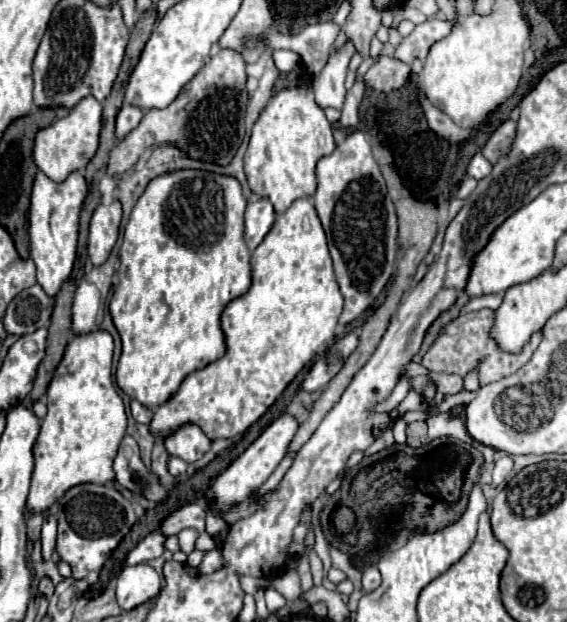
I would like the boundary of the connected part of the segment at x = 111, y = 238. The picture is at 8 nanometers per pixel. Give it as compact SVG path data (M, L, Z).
M114 201L112 205L96 207L90 221L90 237L88 237L88 257L94 267L102 265L108 259L118 239L120 219L122 219L122 209L118 201Z

